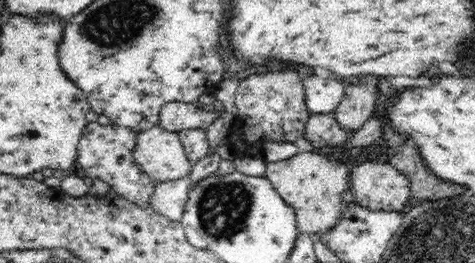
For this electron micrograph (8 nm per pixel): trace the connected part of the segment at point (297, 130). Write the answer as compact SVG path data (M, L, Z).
M283 68L242 78L235 91L235 106L238 111L235 119L238 118L242 122L240 128L242 128L246 142L291 142L298 144L303 139L306 122L311 116L308 105L304 101L304 87L298 71L284 70Z

